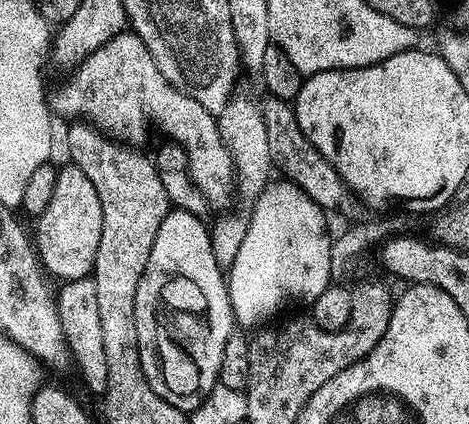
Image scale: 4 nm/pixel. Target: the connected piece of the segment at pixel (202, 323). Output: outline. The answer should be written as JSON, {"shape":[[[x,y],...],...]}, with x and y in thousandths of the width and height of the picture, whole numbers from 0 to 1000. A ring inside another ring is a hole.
{"shape":[[[377,488],[354,505],[350,526],[341,526],[341,545],[333,545],[316,630],[307,630],[307,649],[299,649],[286,731],[299,856],[320,910],[333,915],[333,880],[316,861],[316,800],[358,804],[388,833],[388,856],[409,856],[405,884],[418,884],[418,913],[435,929],[426,932],[426,943],[437,948],[467,906],[471,837],[503,755],[484,656],[454,601],[450,542],[439,542],[431,519],[424,505]]]}

